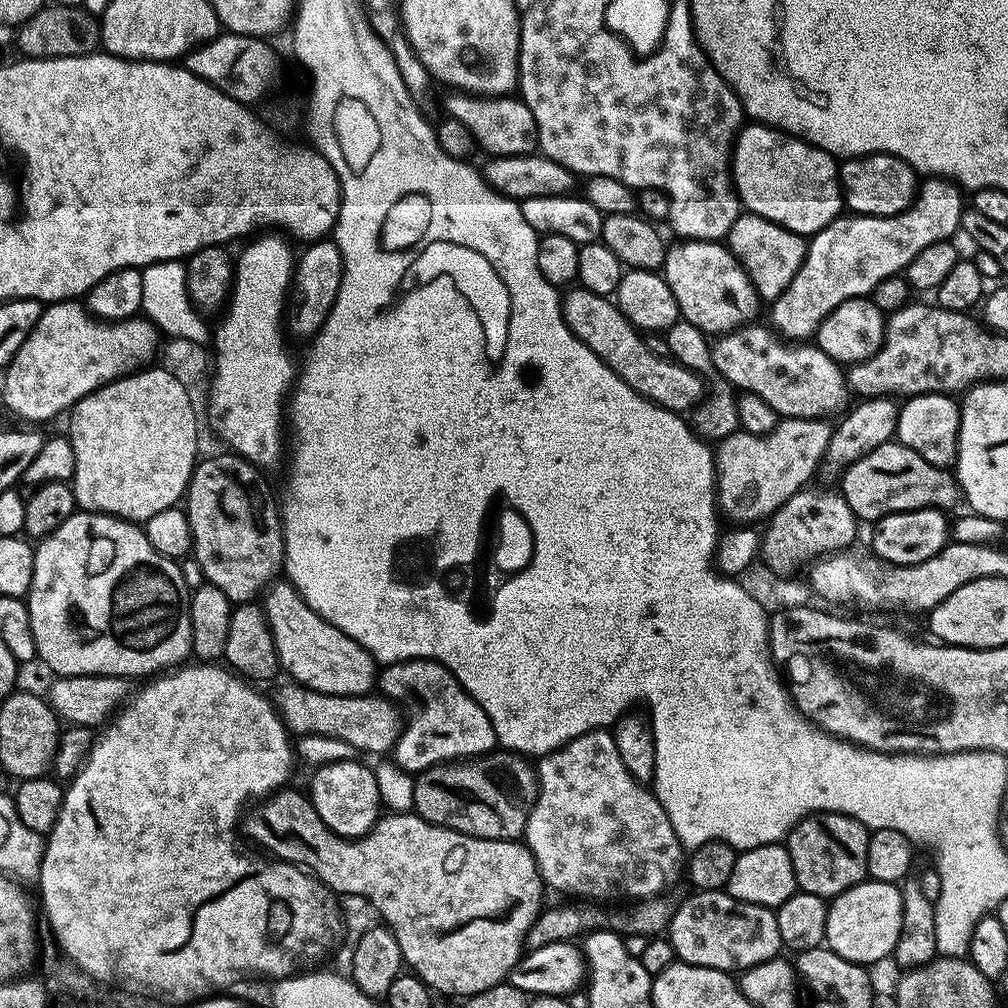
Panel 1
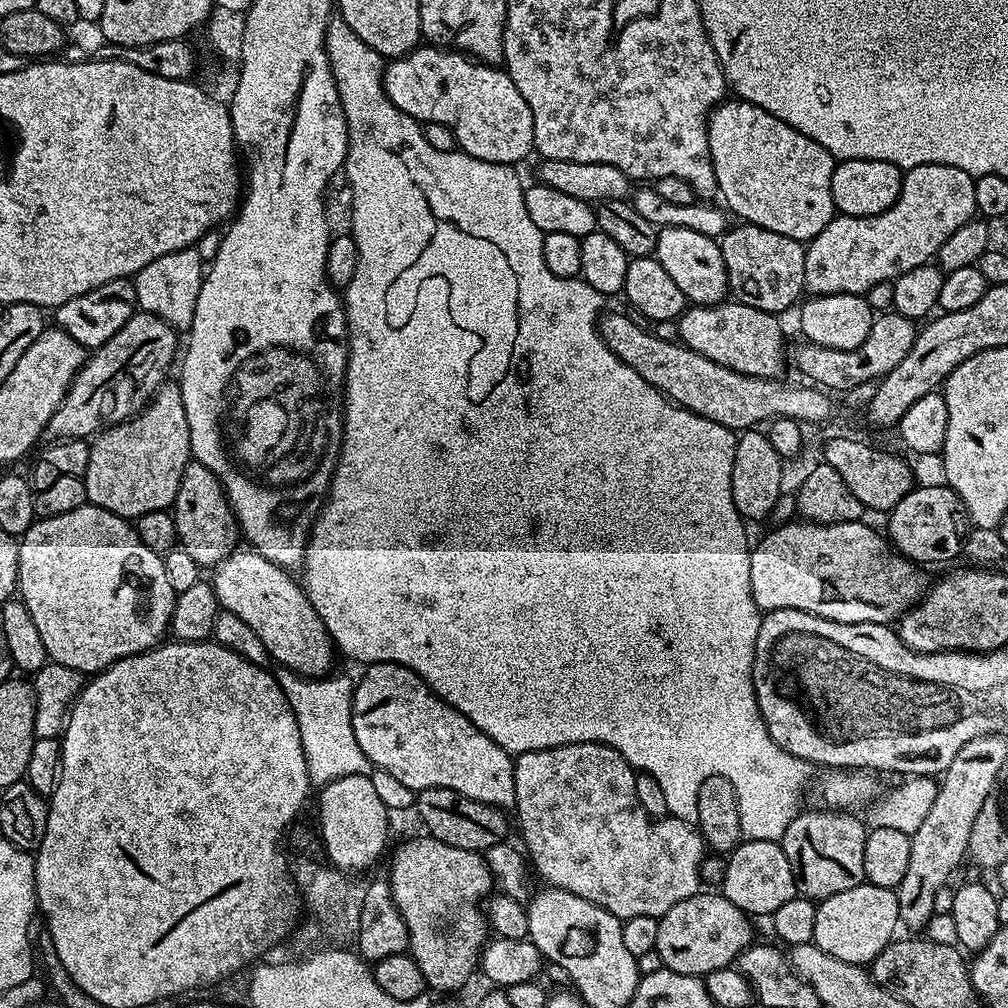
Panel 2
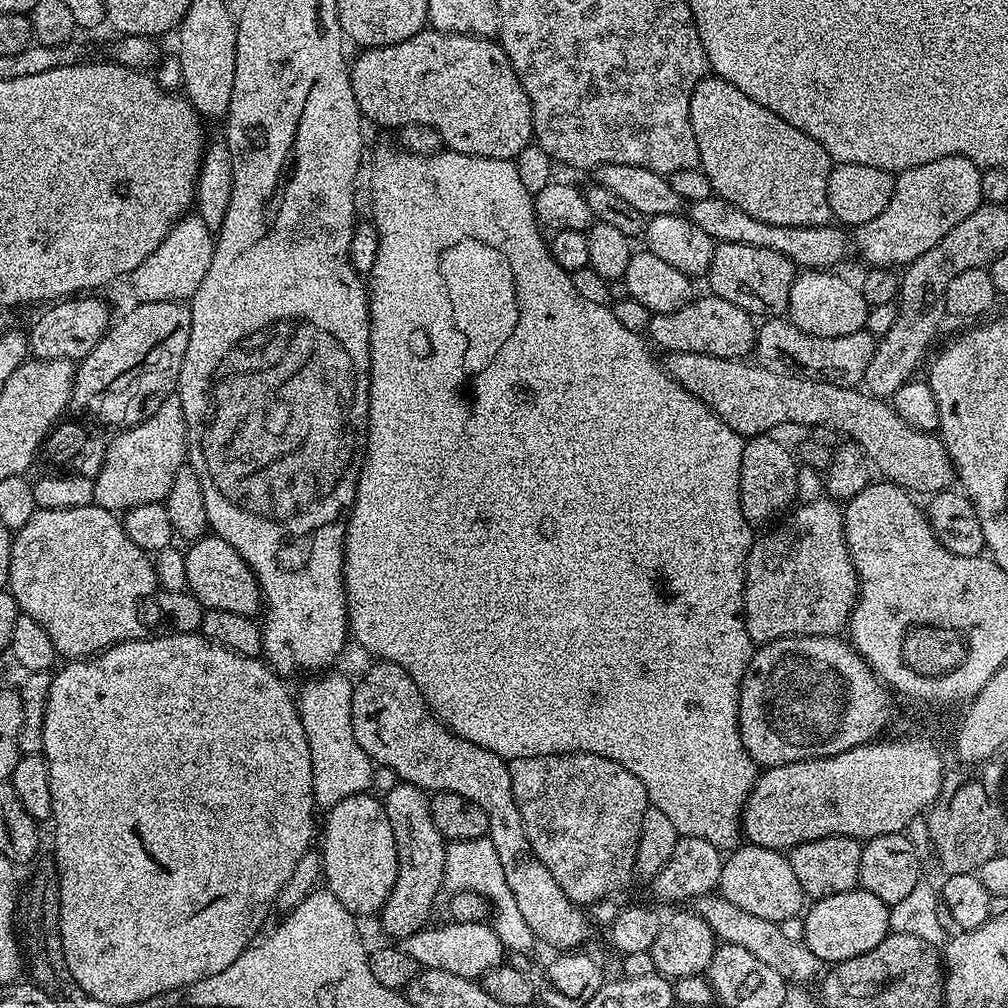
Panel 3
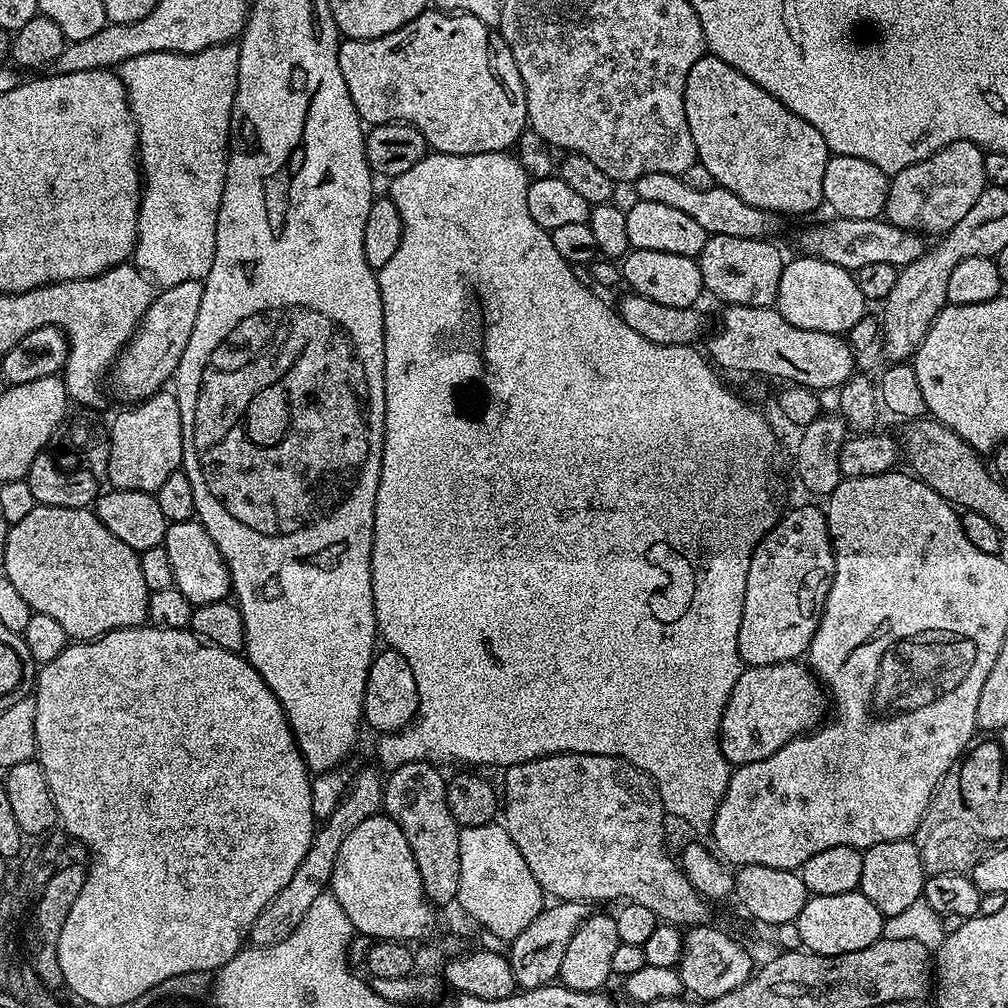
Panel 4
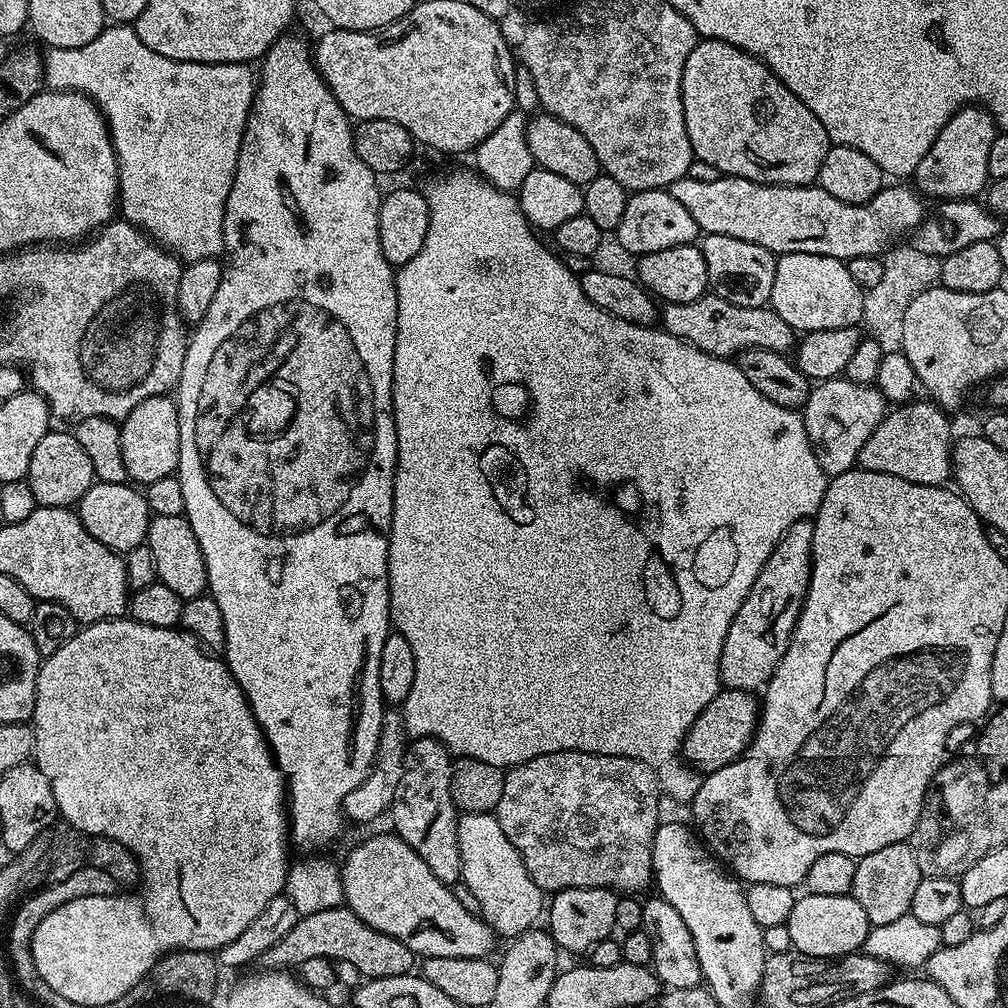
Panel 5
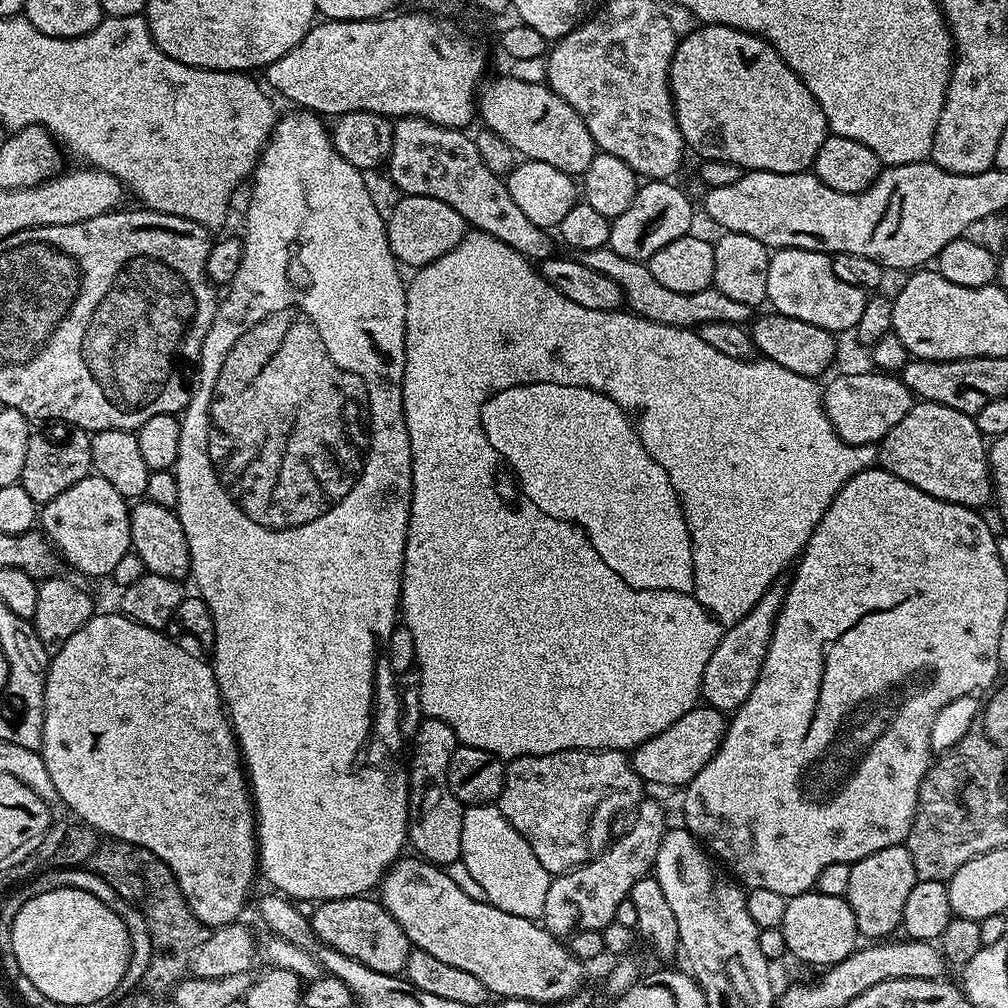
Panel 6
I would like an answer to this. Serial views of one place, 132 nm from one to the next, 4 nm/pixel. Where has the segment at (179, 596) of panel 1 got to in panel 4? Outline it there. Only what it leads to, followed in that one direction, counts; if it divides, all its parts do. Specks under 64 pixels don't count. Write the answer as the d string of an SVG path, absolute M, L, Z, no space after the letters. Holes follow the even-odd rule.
M38 506L22 518L22 522L11 525L6 538L3 575L14 582L18 594L26 598L33 612L54 618L62 630L76 642L95 640L116 628L138 628L148 618L148 587L142 578L140 553L126 542L114 538L106 526L96 517L91 507L45 508Z

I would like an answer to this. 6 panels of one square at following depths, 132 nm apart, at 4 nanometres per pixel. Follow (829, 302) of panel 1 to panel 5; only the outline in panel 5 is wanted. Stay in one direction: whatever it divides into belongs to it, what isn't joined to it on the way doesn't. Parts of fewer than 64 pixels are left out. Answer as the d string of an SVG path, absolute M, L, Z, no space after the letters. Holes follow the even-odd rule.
M969 106L958 109L946 126L942 126L938 138L934 138L934 146L926 150L922 162L918 162L914 173L916 191L925 197L941 196L944 202L979 197L990 183L986 161L997 134L996 122L986 108Z

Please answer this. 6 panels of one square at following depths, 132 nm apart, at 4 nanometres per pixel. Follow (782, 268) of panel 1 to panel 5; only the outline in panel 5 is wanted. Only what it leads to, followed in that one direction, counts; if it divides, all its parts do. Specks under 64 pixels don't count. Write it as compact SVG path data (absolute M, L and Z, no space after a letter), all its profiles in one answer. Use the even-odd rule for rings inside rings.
M707 234L703 239L702 251L711 291L734 306L765 307L774 290L777 253L766 250L766 246L754 246L754 242L742 242L742 238L730 238L726 234Z

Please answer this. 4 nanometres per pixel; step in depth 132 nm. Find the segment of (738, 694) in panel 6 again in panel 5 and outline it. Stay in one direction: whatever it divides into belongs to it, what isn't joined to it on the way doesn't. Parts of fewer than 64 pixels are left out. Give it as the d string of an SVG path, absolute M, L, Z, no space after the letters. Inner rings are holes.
M812 520L794 522L794 526L790 526L790 530L786 530L786 534L778 542L778 546L774 546L770 558L766 558L766 566L762 566L758 578L754 578L754 586L750 586L750 594L746 594L746 602L742 602L738 612L732 614L730 630L726 630L726 642L722 642L720 655L720 682L724 688L755 693L763 689L774 674L778 662L782 662L782 654L786 654L786 646L796 628L808 593L808 584L812 580L813 538Z

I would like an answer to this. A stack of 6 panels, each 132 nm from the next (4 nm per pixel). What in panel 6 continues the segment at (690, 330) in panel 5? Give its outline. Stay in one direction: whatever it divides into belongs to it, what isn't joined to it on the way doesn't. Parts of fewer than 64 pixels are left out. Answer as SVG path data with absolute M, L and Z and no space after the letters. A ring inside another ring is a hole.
M599 248L579 253L578 259L582 266L590 266L590 270L598 270L606 274L624 294L624 304L635 315L646 318L650 322L658 322L675 328L699 329L702 324L714 322L730 322L731 324L747 325L753 319L753 305L734 302L734 298L726 298L715 286L706 290L698 290L698 294L674 294L674 290L666 290L650 274L647 263L630 258L622 258L613 248Z

